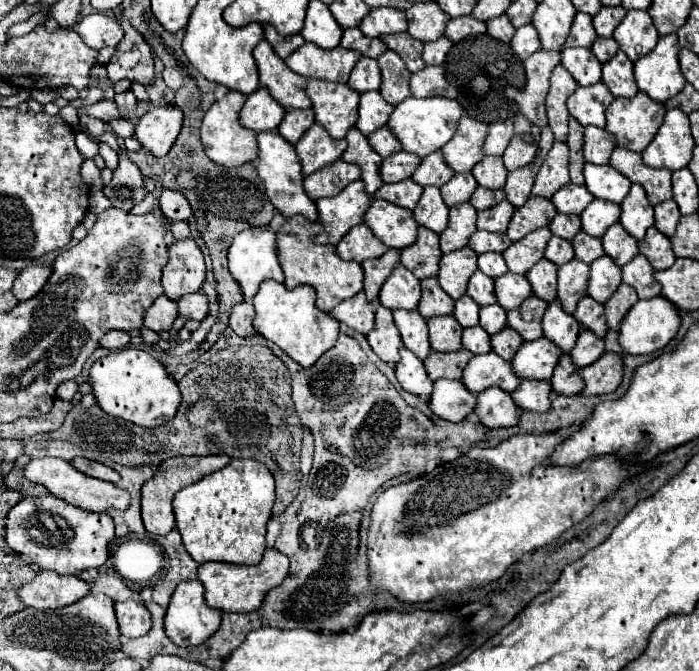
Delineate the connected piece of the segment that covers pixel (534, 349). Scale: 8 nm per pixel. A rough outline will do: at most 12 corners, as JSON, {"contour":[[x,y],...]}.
{"contour":[[541,337],[511,365],[521,379],[549,379],[563,351]]}

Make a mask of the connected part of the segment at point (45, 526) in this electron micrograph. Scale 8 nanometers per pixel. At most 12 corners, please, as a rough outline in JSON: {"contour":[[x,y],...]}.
{"contour":[[55,495],[7,515],[7,545],[39,569],[75,575],[107,563],[107,513]]}

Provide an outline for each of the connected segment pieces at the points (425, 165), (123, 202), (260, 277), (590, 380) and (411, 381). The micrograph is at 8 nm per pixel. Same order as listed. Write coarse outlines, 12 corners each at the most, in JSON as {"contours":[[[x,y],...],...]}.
{"contours":[[[435,151],[413,173],[419,185],[445,185],[455,171]],[[117,137],[105,141],[119,155],[113,181],[103,187],[113,207],[129,211],[147,195],[143,173],[121,151]],[[271,227],[245,229],[229,247],[229,271],[245,301],[265,279],[283,283]],[[619,353],[579,369],[581,395],[613,393],[623,379]],[[409,349],[395,367],[399,385],[423,399],[433,381]]]}

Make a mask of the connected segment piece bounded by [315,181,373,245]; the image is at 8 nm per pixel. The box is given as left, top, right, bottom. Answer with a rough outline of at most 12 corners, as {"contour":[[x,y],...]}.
{"contour":[[363,181],[317,199],[325,229],[317,241],[337,245],[363,223],[373,197]]}

